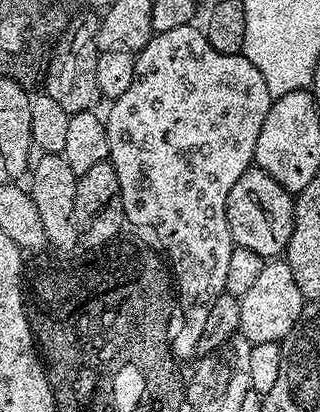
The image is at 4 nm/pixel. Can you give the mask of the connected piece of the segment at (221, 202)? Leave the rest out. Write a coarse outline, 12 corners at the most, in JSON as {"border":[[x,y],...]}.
{"border":[[194,23],[154,33],[105,112],[137,130],[133,225],[177,293],[175,359],[226,292],[229,190],[272,96]]}

